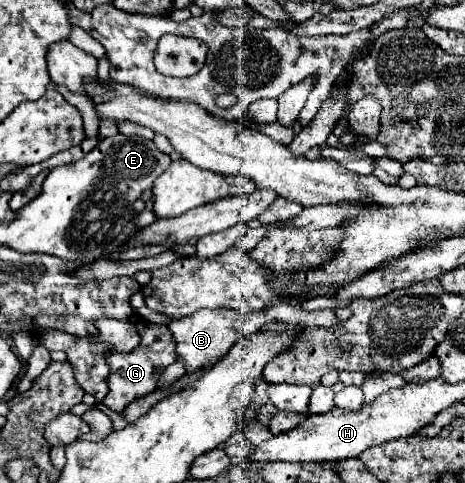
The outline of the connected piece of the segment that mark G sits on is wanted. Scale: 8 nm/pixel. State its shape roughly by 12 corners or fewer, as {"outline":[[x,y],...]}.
{"outline":[[147,325],[135,353],[113,353],[103,405],[121,413],[175,363],[167,325]]}

